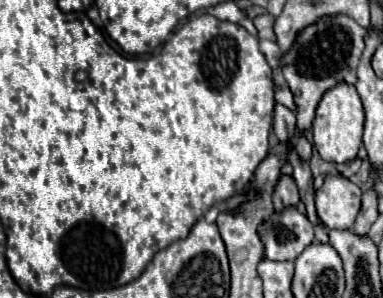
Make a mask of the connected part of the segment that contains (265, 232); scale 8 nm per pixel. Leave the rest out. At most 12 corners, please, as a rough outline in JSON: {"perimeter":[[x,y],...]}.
{"perimeter":[[297,208],[275,212],[259,234],[269,260],[295,260],[315,240]]}

